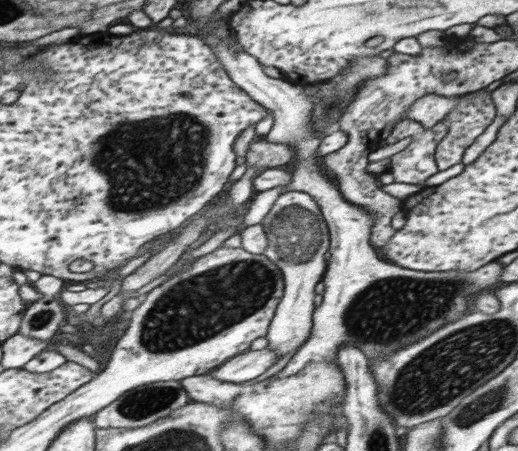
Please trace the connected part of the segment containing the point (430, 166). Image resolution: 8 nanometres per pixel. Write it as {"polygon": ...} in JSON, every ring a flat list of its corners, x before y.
{"polygon":[[403,119,393,125,391,133,384,139,387,144,395,143,399,139,410,137,410,143,401,151,390,157,390,166,387,171,391,173,395,183,409,183,409,185,417,185,424,187,425,179,430,175,435,175,438,167,435,162,435,151,441,139,448,133,448,128,443,121,439,121,432,125,430,129,424,129,417,121,411,119]]}

